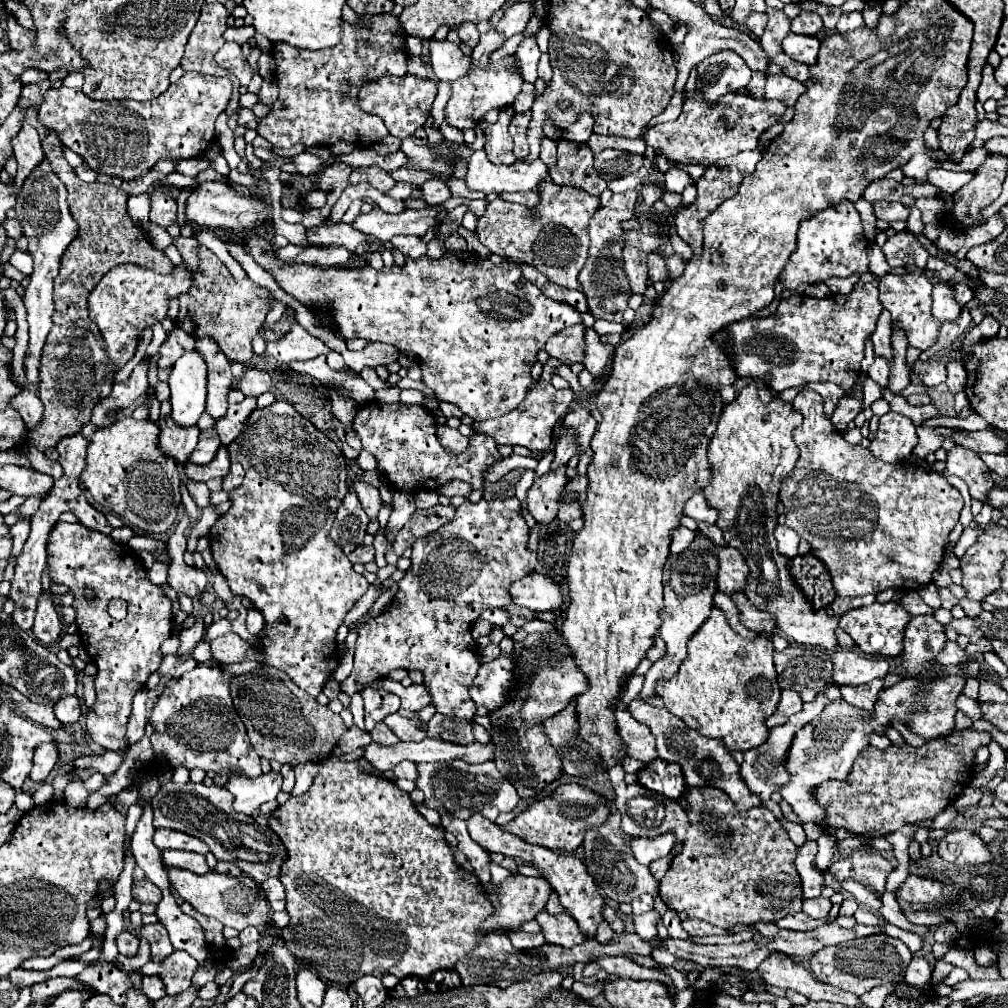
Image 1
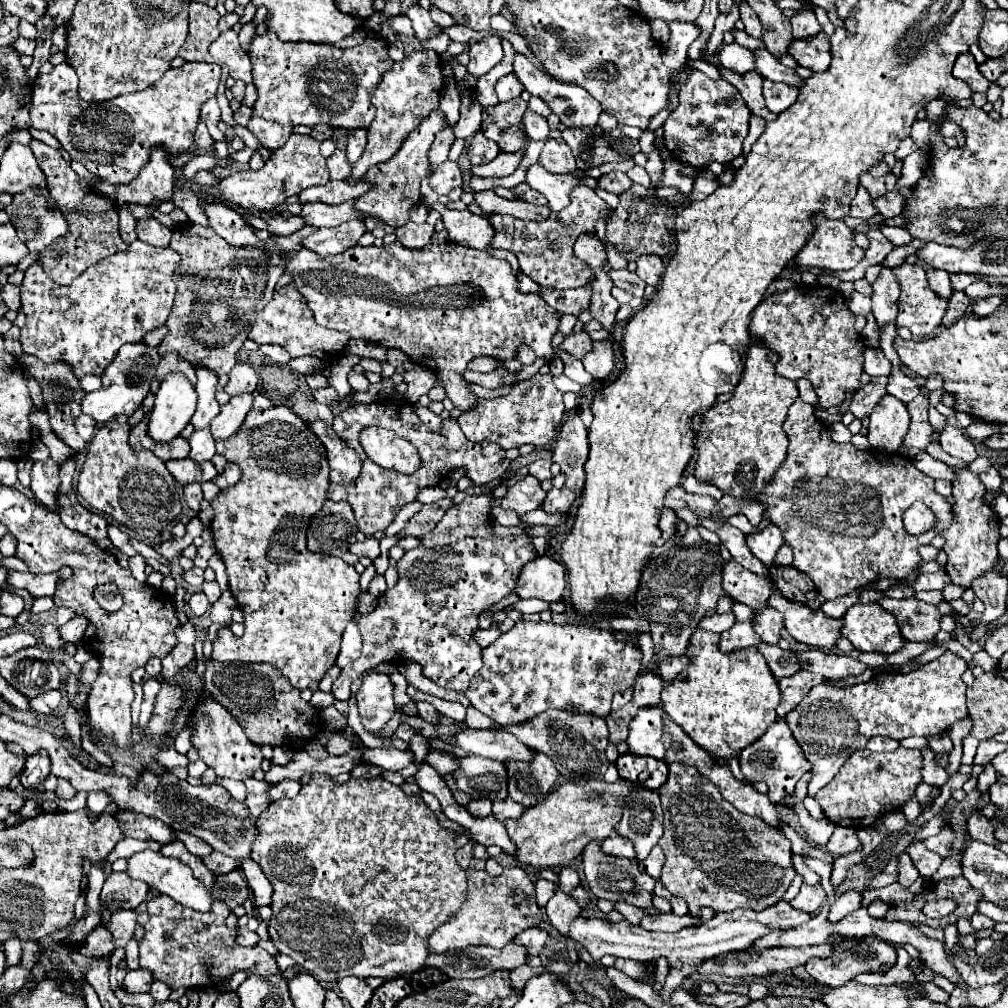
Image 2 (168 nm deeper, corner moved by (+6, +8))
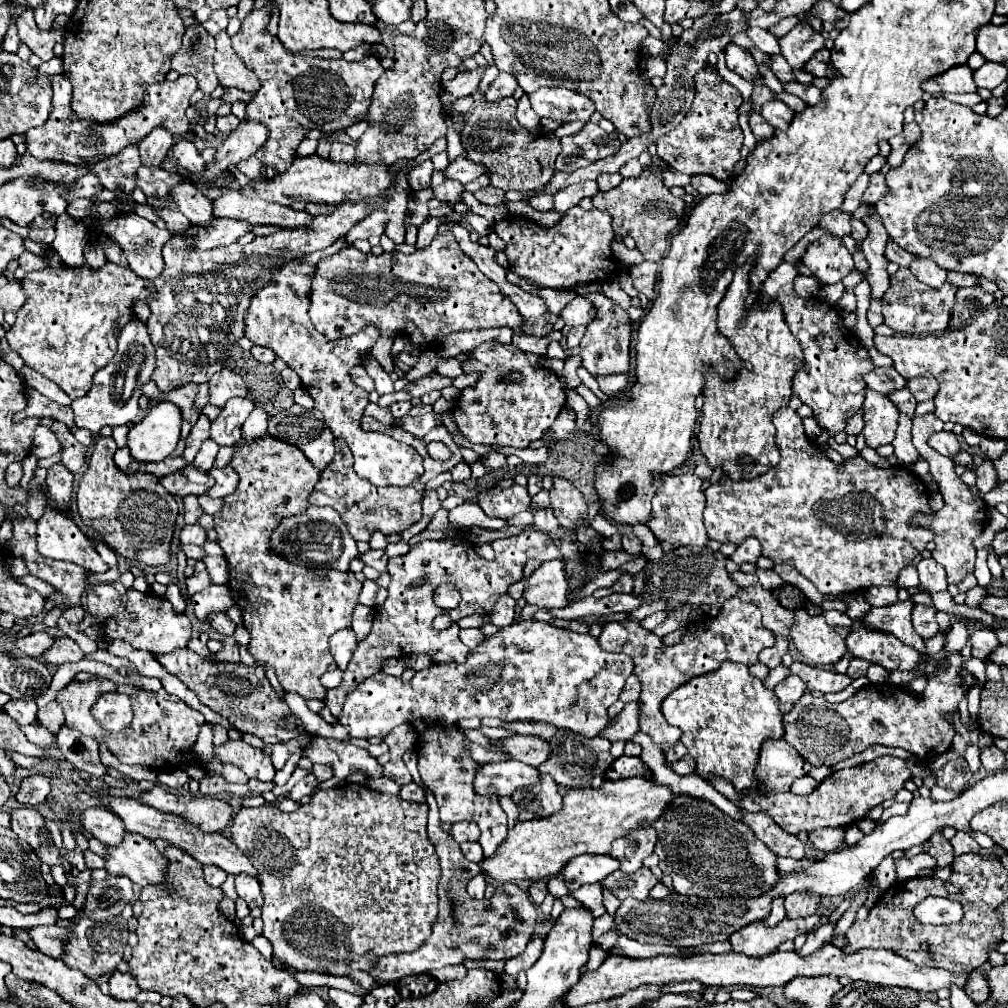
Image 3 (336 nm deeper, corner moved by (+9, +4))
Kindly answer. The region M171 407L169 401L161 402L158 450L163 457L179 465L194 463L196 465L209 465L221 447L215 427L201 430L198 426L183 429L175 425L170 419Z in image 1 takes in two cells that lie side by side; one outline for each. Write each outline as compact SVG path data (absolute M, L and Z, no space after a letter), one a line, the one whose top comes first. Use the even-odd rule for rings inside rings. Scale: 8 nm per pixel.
M169 401L161 402L160 419L157 423L159 428L158 450L163 457L171 458L171 461L179 465L187 465L197 446L200 429L196 425L189 429L175 425L175 422L170 419L170 412Z
M215 427L201 430L196 448L189 458L189 463L196 465L209 465L214 461L214 457L221 447Z

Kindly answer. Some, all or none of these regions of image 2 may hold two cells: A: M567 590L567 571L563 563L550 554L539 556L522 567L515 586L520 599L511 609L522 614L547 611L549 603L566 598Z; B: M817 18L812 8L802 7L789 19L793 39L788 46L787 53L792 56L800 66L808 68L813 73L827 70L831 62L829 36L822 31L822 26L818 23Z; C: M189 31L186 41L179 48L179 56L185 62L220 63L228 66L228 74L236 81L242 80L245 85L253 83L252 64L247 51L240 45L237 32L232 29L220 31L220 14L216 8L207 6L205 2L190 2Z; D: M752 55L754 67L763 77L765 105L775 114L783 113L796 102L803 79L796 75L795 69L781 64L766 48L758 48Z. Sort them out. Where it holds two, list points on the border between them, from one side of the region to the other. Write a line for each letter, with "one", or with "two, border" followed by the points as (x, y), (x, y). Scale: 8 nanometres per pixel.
A: two, border (520, 599), (537, 598), (548, 603)
B: two, border (821, 31), (812, 37), (793, 39)
C: two, border (221, 31), (208, 46), (210, 56), (215, 62)
D: two, border (763, 79), (783, 81), (798, 87)

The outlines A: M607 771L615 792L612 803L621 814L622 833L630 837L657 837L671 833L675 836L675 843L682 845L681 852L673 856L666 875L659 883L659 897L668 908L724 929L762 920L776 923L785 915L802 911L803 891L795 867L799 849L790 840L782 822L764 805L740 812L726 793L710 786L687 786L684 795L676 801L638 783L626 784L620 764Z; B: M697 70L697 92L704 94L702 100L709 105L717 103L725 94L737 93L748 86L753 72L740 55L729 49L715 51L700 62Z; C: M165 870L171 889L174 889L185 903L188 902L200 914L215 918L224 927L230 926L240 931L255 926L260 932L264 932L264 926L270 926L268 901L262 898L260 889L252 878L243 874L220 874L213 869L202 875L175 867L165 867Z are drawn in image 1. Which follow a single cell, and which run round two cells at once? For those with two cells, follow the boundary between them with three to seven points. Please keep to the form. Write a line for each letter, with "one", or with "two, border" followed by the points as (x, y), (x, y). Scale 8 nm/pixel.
A: two, border (679, 801), (688, 818), (688, 825), (680, 844)
B: one
C: one

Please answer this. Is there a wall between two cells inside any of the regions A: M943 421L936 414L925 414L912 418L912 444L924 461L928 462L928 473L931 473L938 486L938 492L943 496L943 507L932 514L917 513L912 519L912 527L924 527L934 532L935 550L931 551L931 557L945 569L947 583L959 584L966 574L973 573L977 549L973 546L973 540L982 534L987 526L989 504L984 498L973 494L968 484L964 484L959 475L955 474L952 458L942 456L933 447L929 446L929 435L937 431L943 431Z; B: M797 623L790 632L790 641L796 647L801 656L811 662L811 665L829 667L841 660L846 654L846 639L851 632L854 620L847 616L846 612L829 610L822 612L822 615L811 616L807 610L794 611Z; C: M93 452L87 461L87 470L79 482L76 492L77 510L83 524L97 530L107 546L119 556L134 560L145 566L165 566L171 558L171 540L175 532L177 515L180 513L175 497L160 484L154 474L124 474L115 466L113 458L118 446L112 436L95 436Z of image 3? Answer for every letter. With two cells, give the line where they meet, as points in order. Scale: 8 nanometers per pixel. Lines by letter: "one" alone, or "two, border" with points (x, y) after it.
A: one
B: two, border (821, 615), (830, 625), (847, 626), (850, 628)
C: one

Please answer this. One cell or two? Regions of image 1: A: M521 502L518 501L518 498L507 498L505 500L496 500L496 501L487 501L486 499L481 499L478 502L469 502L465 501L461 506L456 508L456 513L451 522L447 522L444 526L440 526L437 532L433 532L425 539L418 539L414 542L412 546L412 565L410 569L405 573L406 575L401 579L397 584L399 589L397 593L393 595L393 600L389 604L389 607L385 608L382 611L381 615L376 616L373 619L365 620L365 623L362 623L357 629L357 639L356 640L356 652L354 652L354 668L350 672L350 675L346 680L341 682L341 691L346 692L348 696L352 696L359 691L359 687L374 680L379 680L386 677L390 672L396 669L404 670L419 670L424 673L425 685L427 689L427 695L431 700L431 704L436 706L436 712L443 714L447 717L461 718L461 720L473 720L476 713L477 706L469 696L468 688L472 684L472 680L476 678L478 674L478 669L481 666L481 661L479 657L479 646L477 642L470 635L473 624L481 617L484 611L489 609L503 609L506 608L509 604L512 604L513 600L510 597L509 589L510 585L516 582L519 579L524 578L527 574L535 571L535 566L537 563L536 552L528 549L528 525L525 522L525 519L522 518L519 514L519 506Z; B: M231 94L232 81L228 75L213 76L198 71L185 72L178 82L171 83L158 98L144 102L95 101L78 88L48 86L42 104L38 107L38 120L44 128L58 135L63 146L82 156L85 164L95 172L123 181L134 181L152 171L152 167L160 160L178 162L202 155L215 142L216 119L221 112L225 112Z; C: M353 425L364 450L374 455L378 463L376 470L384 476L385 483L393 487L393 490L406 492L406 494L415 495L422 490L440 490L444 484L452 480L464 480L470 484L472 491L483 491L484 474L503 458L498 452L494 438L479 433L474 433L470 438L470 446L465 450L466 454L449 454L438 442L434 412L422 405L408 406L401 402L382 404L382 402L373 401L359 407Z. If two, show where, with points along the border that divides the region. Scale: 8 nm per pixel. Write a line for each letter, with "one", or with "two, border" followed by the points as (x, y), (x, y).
A: one
B: one
C: one

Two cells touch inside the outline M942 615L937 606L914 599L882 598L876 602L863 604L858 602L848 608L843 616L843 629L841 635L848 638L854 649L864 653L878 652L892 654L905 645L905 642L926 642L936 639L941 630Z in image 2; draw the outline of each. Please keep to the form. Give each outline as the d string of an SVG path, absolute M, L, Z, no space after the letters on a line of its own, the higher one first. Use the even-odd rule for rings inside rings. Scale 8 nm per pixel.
M885 597L879 604L894 614L897 626L905 642L926 642L936 639L941 630L942 615L937 606L914 599L894 599Z
M878 601L863 604L858 602L848 608L843 616L843 629L841 635L848 638L854 649L864 653L878 652L883 654L892 654L895 650L899 650L905 645L904 637L897 626L897 621L892 614L885 610Z

